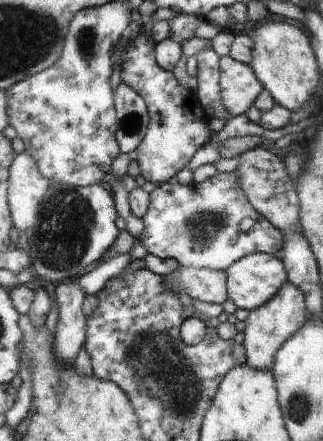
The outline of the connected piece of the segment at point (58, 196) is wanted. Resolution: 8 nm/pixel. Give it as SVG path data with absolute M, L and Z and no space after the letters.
M53 183L47 196L39 204L35 230L26 231L29 241L31 270L51 284L73 281L97 263L105 250L113 244L119 230L115 226L115 204L103 184L97 186L71 186Z

